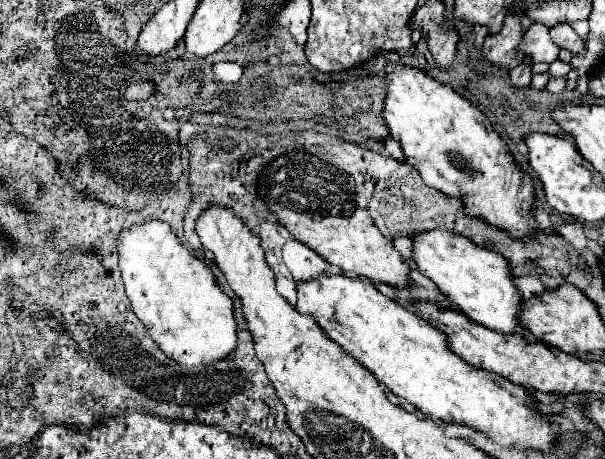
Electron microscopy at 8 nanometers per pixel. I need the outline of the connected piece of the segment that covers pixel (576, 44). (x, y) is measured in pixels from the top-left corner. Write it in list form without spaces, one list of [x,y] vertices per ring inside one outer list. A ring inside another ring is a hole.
[[[557,24],[557,28],[551,30],[551,36],[553,36],[553,40],[555,40],[557,46],[571,50],[575,56],[585,52],[583,50],[583,44],[585,44],[583,38],[579,38],[569,24]]]

